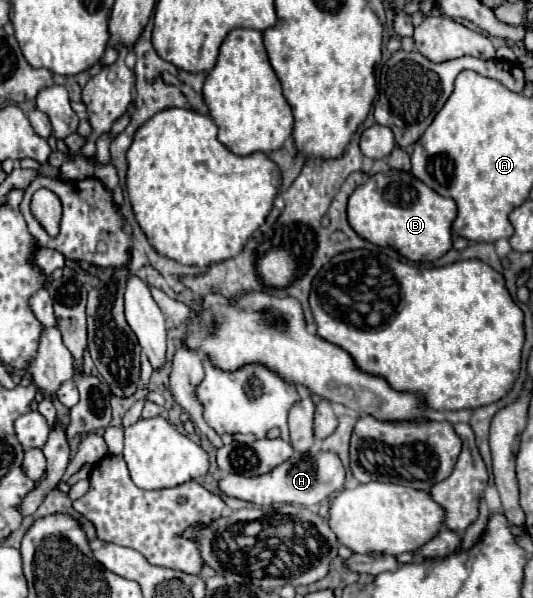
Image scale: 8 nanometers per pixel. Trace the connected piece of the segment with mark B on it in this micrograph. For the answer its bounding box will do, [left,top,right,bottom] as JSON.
[347,171,457,261]

